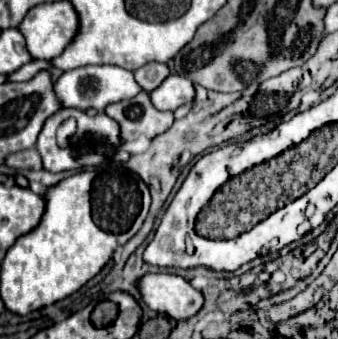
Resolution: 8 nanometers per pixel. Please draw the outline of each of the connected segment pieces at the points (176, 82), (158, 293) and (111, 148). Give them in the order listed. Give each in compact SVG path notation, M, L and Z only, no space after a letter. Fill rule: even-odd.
M168 76L158 88L150 92L150 102L158 110L176 110L182 104L192 104L194 84L184 76Z
M148 272L136 282L136 286L150 310L166 314L174 320L186 320L194 316L204 304L204 296L192 288L188 280L176 274Z
M60 108L56 114L52 114L46 122L44 128L40 130L36 148L42 156L44 168L48 172L64 172L64 170L80 170L80 168L88 168L88 166L100 166L102 162L126 162L128 160L128 152L122 150L122 142L120 142L120 132L116 122L112 122L112 118L108 118L106 114L96 114L96 116L88 116L86 112L78 110L78 108ZM68 116L78 118L78 132L76 138L72 142L70 148L60 148L56 144L56 130L60 126L60 122Z

